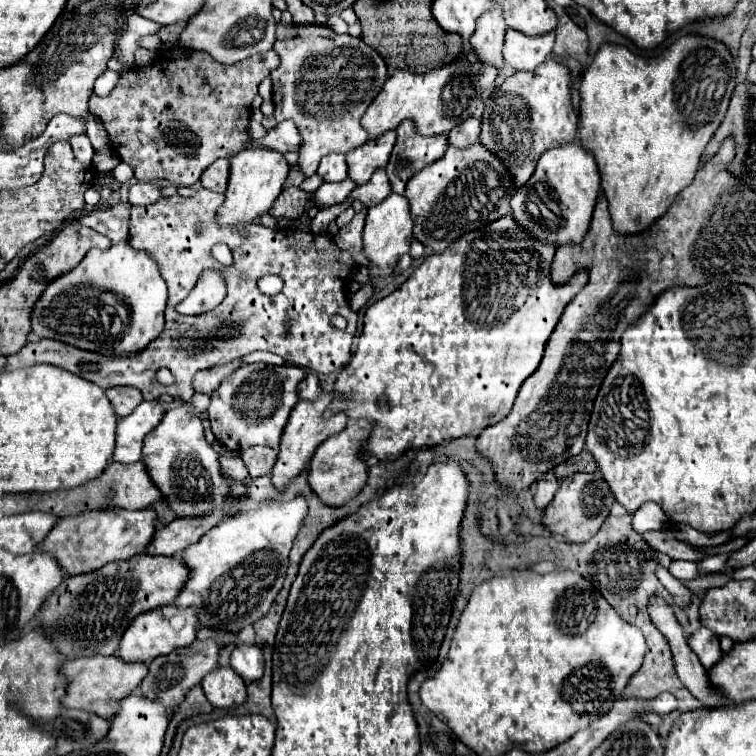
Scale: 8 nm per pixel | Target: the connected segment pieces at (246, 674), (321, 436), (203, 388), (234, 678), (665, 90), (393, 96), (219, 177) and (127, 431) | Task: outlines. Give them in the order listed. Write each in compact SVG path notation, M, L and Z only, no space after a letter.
M239 643L231 653L231 667L245 681L261 679L263 677L263 651L257 645Z
M325 393L321 395L317 401L299 401L291 415L289 415L289 421L283 429L283 435L281 435L281 447L279 447L279 457L271 469L271 481L273 485L279 489L279 491L285 491L289 487L289 483L303 473L303 469L307 467L307 463L311 461L311 457L315 455L317 447L331 435L335 433L341 433L347 425L347 417L343 417L343 413L337 413L333 417L325 417L325 409L329 407L333 399L333 393Z
M233 361L233 363L223 365L223 367L213 367L213 369L207 369L207 371L197 371L195 377L193 377L193 389L197 393L215 391L215 387L219 387L223 377L231 375L239 365L241 365L239 361Z
M217 667L201 681L201 687L213 707L231 709L247 701L245 681L231 667Z
M685 35L655 59L645 59L621 45L603 45L581 79L579 139L595 157L601 189L609 201L613 229L633 235L649 229L671 207L677 193L695 177L699 159L709 139L721 125L735 89L735 61L723 43Z
M465 47L463 55L455 63L439 67L425 75L395 71L361 117L361 125L367 131L369 139L395 129L403 119L411 119L419 135L447 135L487 101L487 97L495 89L495 79L495 69L491 65L479 63L469 47Z
M217 159L215 163L211 163L211 167L207 167L207 171L203 171L199 183L203 189L215 191L215 193L225 193L227 179L229 179L229 161Z
M143 401L131 415L117 421L117 447L113 461L135 463L141 459L143 439L163 419L165 409L157 401Z

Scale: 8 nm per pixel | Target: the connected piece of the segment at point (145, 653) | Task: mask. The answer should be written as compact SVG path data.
M159 607L155 611L139 615L123 633L123 639L117 649L117 657L123 659L125 663L149 663L151 659L159 655L167 655L175 649L187 647L195 641L195 631L197 631L197 621L195 621L195 611L191 609L181 609L181 607Z

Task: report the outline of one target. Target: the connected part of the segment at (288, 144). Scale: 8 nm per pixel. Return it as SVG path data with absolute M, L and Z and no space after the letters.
M283 121L275 129L267 131L265 137L251 139L247 143L247 147L265 147L271 151L287 153L287 151L299 151L299 143L301 143L301 139L299 139L299 131L297 131L295 123Z

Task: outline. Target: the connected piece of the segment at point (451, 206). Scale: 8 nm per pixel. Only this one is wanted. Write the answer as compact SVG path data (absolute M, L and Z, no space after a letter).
M477 143L475 147L467 147L463 151L459 151L457 147L449 147L445 151L443 159L423 167L421 171L417 171L407 181L405 199L409 201L411 217L413 217L413 223L415 223L413 235L431 253L443 253L455 239L463 237L465 233L481 229L481 227L509 215L509 209L511 209L509 199L513 197L513 193L515 193L515 187L513 187L513 181L503 167L503 163L499 159L495 159L495 155L491 155L481 143Z

